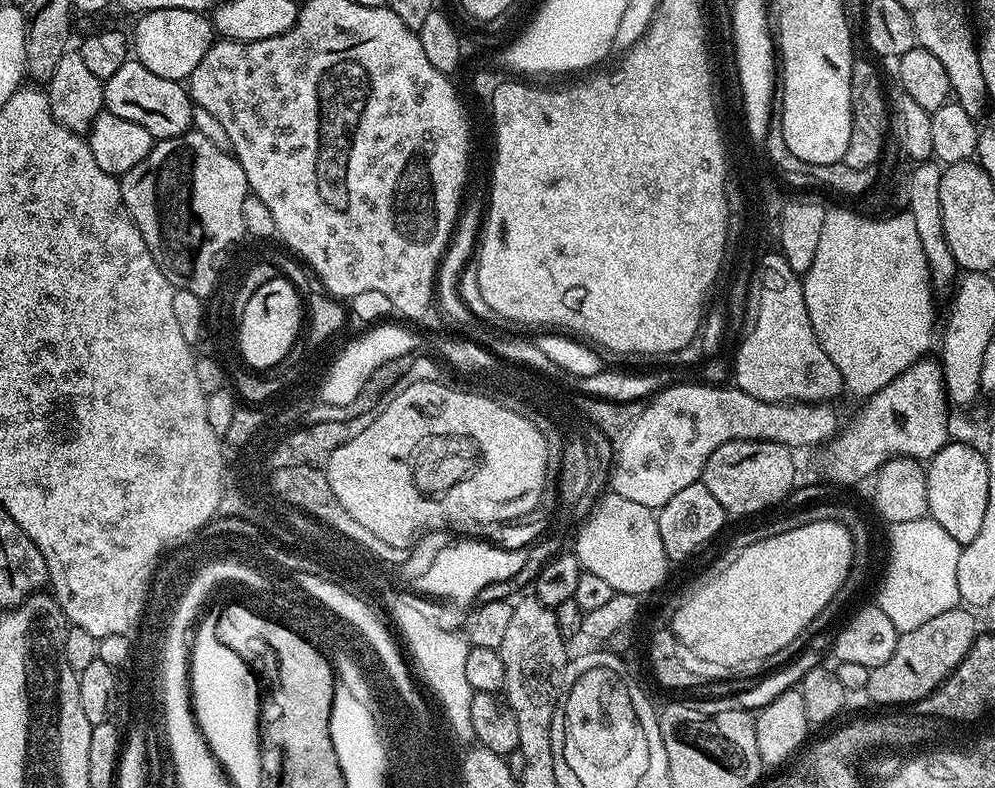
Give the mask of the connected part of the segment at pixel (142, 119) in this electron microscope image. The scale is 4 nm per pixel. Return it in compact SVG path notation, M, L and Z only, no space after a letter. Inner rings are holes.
M130 58L110 78L103 81L104 105L109 112L118 114L118 118L127 118L129 122L138 122L146 126L156 140L169 140L189 131L192 125L193 102L187 87L179 80L158 78L151 70L146 70L139 60Z

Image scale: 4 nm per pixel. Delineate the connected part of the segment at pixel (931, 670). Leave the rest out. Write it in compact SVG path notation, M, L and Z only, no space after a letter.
M957 606L946 610L946 614L938 614L938 618L930 618L930 622L922 622L922 626L918 626L914 630L899 633L894 646L894 654L890 654L890 658L886 658L886 662L882 662L882 666L869 671L866 695L876 704L905 704L905 706L911 706L916 701L930 695L951 675L958 666L958 662L962 662L970 650L972 641L978 635L977 617L975 620L970 613L972 612L967 607Z

